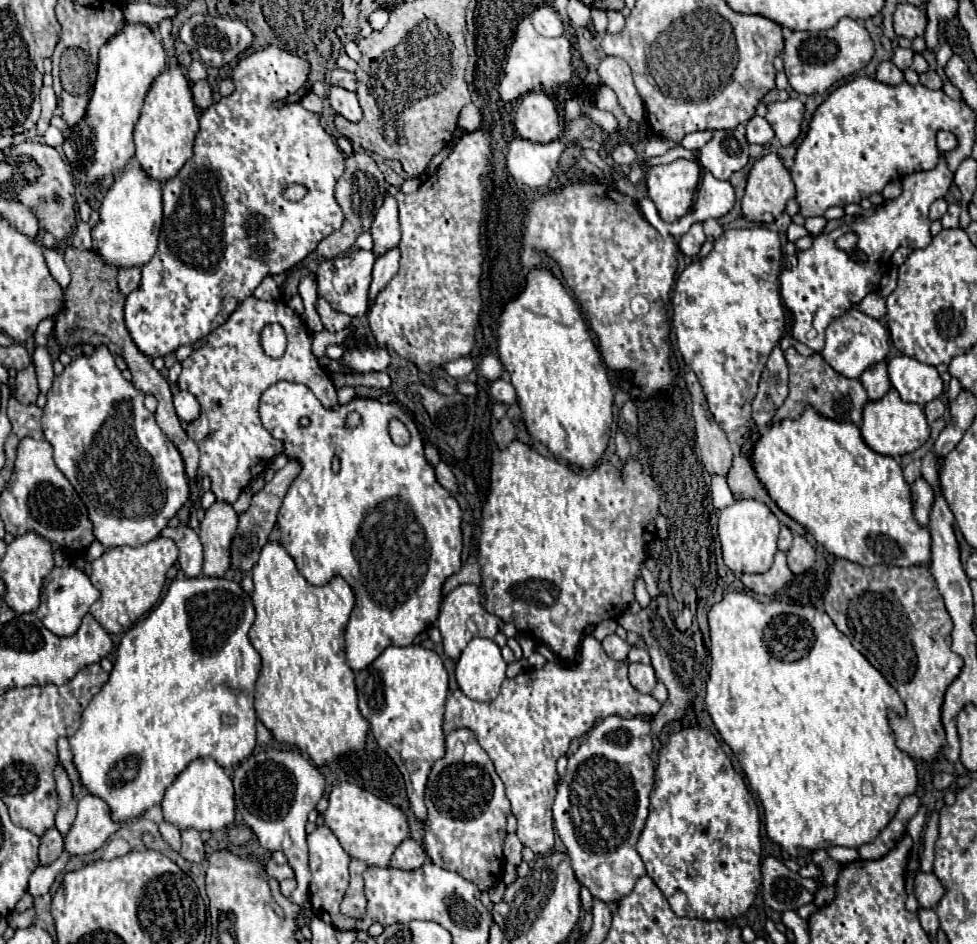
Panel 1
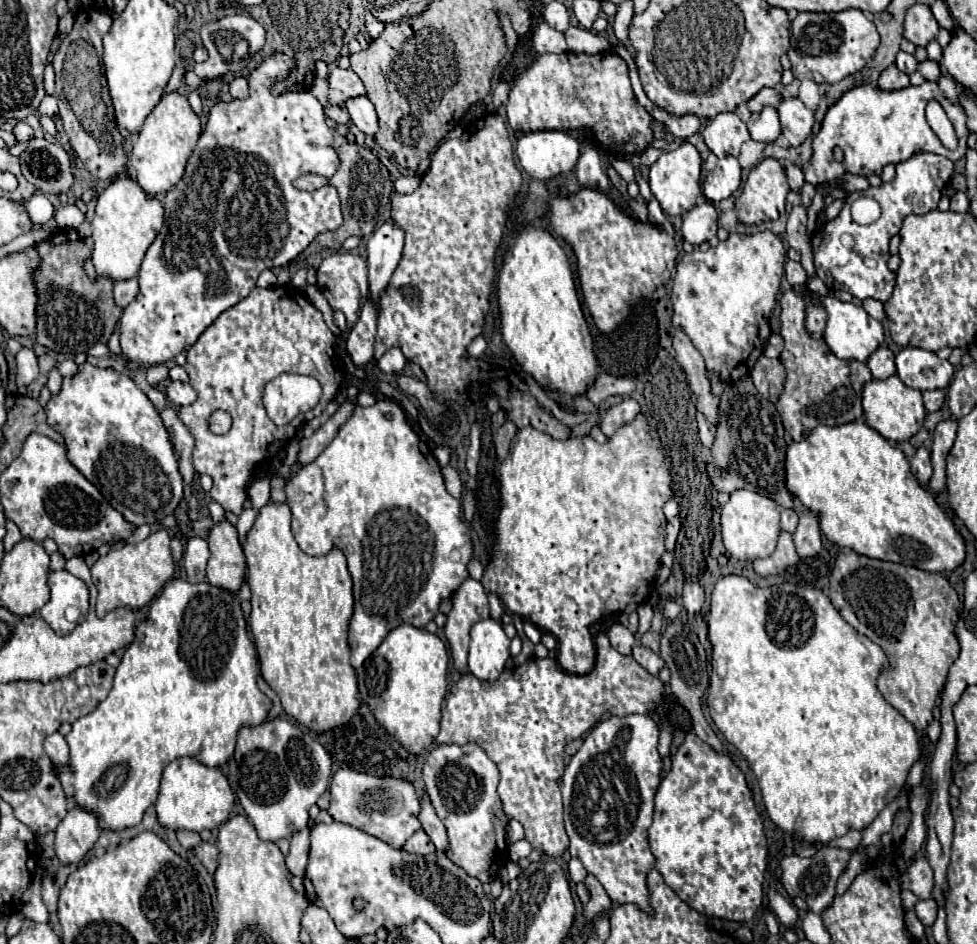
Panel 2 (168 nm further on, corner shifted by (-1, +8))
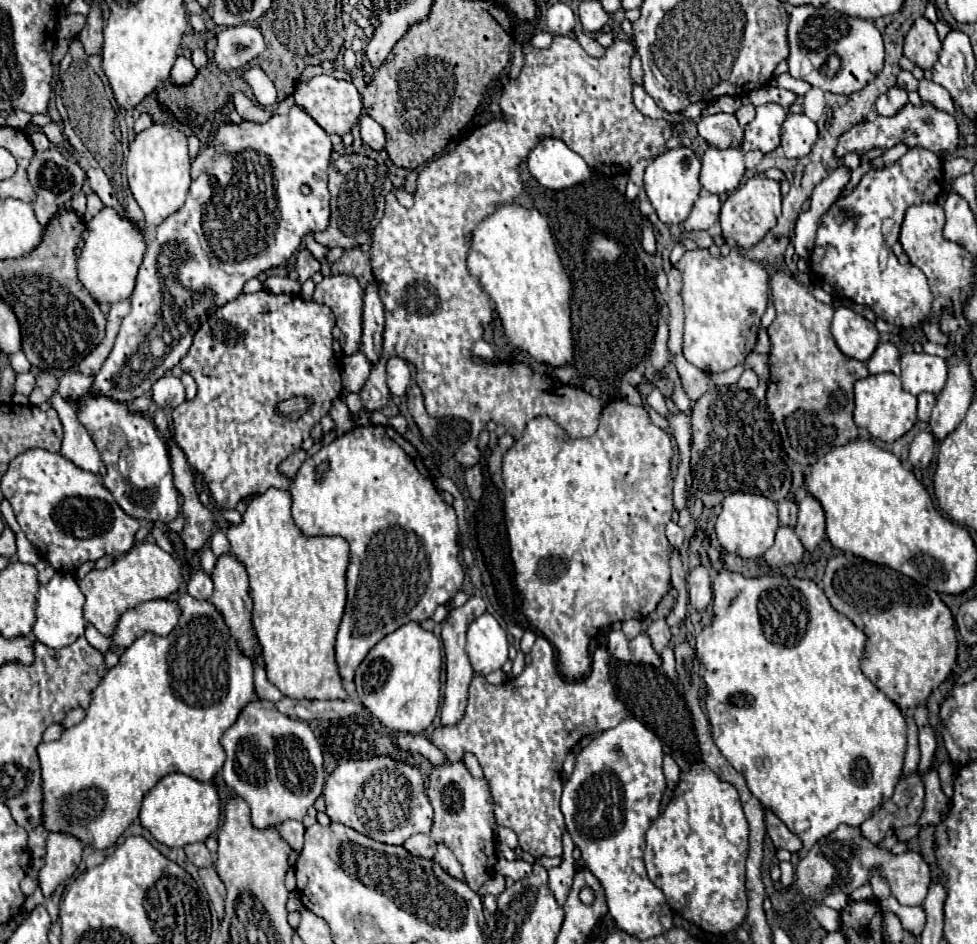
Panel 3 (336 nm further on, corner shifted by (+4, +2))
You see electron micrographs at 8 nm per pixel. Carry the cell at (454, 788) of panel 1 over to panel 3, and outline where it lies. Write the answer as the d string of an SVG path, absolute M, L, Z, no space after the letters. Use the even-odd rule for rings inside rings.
M464 761L442 763L430 769L426 795L434 807L434 825L430 837L436 843L444 843L452 849L458 863L462 865L464 877L472 891L478 891L492 875L496 865L494 853L494 799L486 777L472 777Z

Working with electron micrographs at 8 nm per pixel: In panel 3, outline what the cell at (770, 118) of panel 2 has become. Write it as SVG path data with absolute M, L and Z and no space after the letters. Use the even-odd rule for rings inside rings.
M766 103L756 107L756 117L744 125L742 149L760 149L770 153L780 145L780 127L786 117L786 109L776 103Z

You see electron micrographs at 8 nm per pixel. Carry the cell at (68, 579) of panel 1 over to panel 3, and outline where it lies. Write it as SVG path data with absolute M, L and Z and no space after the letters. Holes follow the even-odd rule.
M56 573L48 585L40 585L40 591L36 595L36 623L34 623L34 635L40 643L60 649L70 643L74 643L78 637L84 635L86 621L82 617L82 605L84 605L84 595L76 583L74 577Z

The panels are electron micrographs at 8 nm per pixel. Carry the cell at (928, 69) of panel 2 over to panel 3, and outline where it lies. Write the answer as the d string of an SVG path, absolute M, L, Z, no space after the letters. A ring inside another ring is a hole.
M922 79L922 81L920 81L920 87L918 87L918 93L920 93L920 97L922 97L926 103L932 103L934 107L938 107L938 109L954 115L952 97L950 97L950 93L948 93L942 85L938 85L938 83L934 83L934 81L928 81L928 79Z

